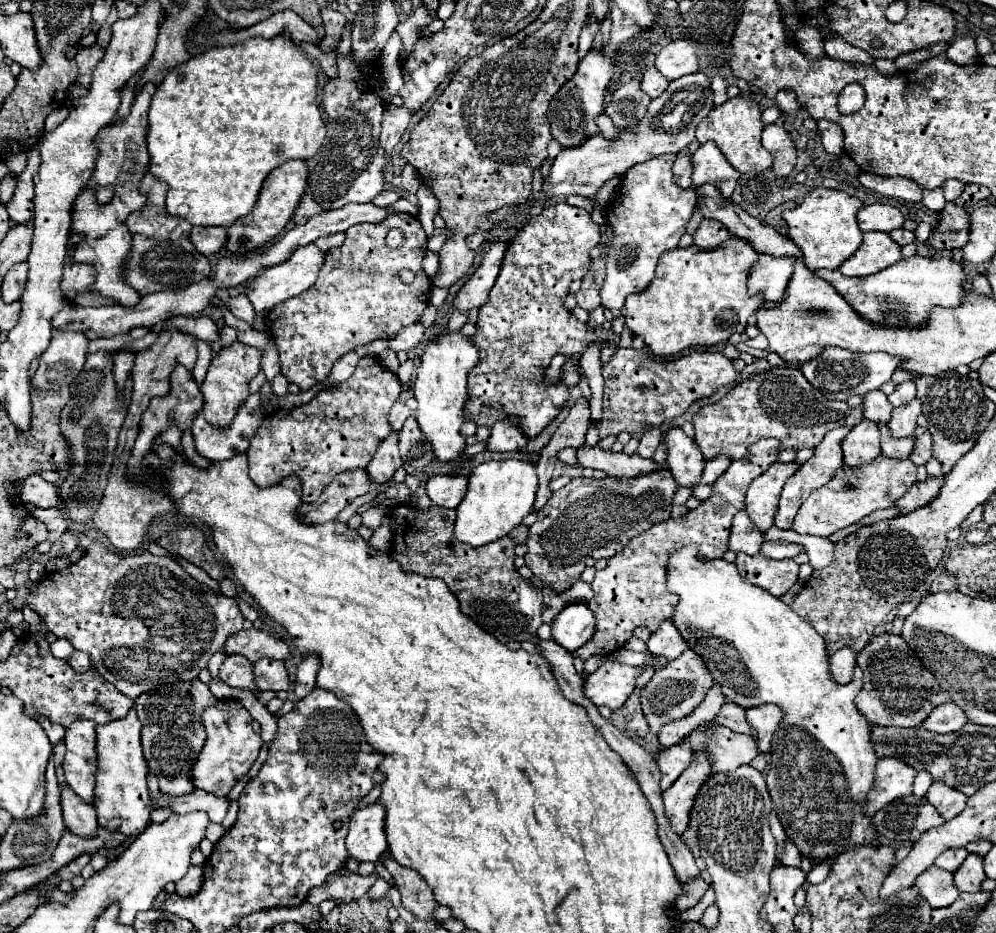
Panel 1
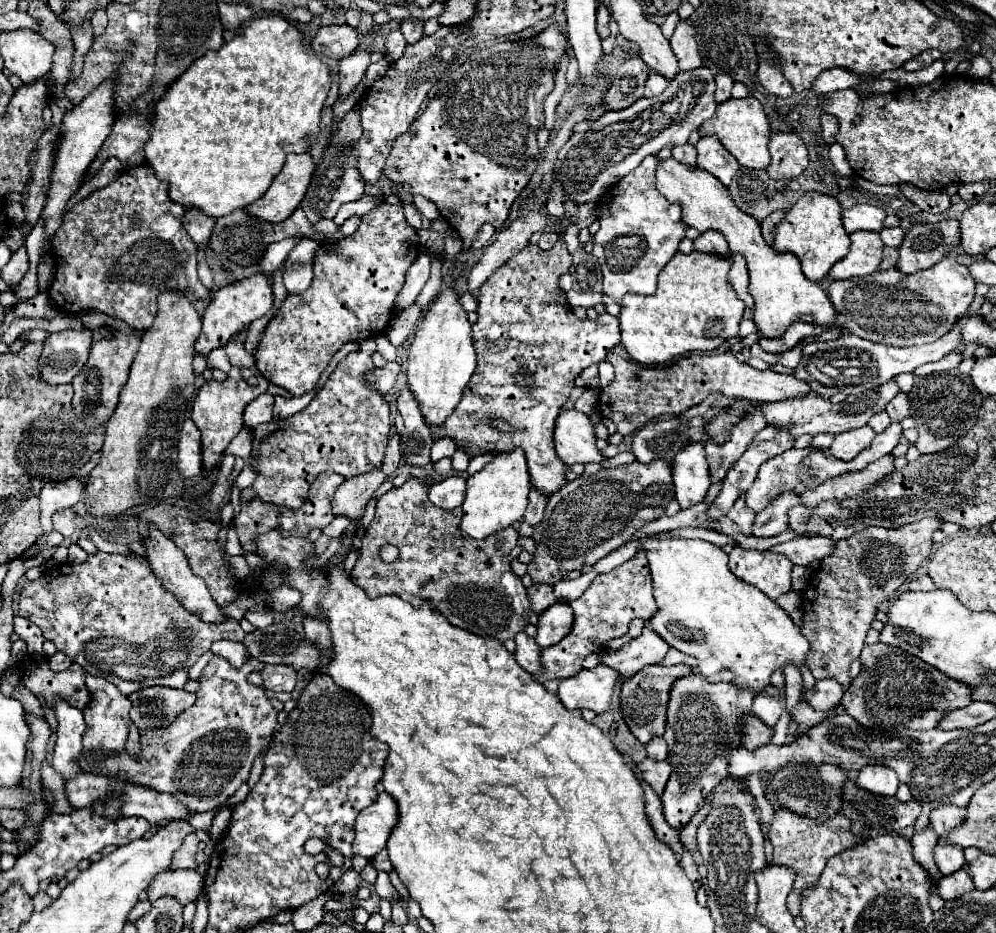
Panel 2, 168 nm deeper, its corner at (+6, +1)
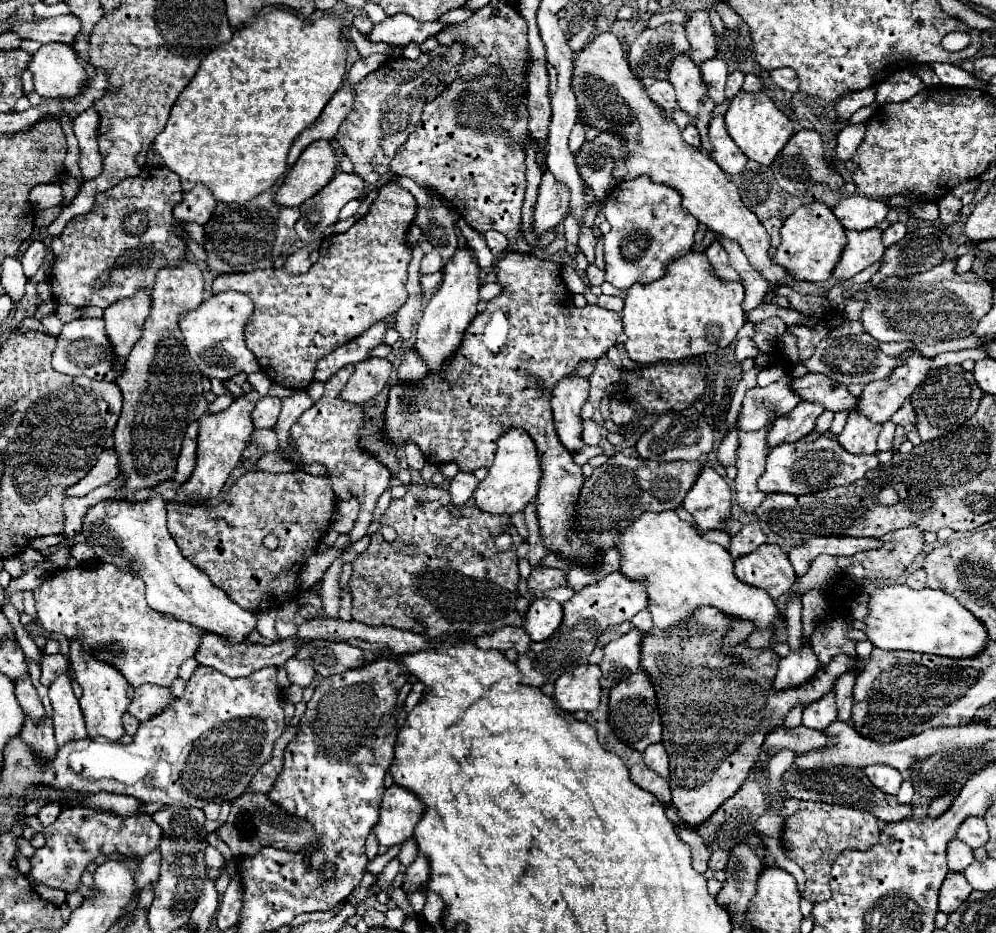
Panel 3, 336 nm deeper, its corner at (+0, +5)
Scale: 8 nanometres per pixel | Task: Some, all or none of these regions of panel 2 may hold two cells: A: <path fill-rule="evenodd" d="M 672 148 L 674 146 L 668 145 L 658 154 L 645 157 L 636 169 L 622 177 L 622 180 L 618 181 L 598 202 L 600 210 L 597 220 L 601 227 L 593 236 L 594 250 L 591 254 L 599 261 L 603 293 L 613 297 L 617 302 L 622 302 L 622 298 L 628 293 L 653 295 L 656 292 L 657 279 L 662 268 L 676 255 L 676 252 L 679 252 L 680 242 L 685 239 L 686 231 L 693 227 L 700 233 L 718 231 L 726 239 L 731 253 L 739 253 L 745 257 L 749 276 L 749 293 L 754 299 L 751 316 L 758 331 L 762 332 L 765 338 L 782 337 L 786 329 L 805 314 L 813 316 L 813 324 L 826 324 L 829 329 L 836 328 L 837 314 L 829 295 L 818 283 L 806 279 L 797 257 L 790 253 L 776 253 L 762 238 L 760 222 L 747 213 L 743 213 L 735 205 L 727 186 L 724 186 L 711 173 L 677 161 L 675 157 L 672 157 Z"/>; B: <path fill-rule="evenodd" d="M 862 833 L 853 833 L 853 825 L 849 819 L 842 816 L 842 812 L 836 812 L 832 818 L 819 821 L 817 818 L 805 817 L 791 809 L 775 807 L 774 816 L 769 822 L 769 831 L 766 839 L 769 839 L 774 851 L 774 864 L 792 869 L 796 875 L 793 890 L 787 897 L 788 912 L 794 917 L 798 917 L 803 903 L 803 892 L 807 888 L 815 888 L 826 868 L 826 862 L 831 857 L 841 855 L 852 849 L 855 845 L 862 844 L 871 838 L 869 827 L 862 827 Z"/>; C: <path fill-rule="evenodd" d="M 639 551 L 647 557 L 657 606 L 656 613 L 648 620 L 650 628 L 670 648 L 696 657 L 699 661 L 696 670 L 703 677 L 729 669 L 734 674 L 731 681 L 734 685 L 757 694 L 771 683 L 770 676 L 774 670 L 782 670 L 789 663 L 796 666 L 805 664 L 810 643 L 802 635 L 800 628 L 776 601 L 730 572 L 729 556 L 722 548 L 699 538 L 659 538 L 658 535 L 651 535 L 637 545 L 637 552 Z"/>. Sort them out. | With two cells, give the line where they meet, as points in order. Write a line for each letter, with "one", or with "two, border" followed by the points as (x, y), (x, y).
A: two, border (671, 156), (657, 163), (654, 183), (668, 200), (680, 207), (681, 220), (688, 228)
B: one
C: one

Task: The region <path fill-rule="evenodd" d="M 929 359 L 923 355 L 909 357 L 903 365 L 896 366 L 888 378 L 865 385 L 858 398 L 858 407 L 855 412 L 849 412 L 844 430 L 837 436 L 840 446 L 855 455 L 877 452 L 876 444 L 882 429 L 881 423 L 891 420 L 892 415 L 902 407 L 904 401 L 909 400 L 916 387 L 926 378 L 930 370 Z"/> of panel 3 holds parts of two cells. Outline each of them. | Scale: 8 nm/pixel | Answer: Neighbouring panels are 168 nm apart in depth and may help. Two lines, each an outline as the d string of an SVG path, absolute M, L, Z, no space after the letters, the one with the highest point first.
M923 355L909 357L903 365L896 366L888 378L865 385L855 412L865 415L873 423L891 420L926 378L930 370L929 359Z
M849 412L844 430L837 436L838 443L848 453L855 455L874 453L877 452L876 444L881 429L881 423L873 423L865 415Z

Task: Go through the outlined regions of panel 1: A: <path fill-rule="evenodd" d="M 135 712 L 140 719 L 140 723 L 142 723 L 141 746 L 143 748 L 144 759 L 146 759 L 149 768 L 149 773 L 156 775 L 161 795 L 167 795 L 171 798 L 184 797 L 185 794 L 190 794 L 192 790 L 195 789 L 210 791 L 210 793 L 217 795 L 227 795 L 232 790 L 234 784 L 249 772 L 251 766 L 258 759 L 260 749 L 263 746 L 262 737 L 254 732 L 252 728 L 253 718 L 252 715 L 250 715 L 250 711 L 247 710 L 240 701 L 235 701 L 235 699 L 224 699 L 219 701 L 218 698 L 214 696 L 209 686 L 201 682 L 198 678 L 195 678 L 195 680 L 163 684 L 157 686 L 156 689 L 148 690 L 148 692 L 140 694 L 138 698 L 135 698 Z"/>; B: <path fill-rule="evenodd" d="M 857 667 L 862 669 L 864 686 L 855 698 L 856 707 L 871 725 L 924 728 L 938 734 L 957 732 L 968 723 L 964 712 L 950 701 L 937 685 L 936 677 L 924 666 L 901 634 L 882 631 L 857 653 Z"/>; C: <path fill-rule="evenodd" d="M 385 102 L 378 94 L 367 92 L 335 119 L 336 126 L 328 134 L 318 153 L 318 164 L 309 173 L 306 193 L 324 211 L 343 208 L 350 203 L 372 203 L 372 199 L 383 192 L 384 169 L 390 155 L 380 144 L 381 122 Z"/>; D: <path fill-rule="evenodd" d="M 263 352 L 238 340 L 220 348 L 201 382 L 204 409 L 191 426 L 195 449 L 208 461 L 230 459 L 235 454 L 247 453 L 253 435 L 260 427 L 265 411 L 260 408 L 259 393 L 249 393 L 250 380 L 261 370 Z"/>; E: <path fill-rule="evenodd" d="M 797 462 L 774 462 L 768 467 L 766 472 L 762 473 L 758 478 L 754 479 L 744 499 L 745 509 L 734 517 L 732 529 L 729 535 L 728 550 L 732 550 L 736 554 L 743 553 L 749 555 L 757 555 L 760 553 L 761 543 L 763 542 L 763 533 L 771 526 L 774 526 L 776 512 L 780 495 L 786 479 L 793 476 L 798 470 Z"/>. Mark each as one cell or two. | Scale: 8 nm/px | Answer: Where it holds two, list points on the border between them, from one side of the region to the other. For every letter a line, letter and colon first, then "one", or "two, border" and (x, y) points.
A: two, border (219, 701), (210, 705), (201, 714), (206, 737), (191, 769), (195, 788)
B: two, border (949, 701), (940, 703), (919, 726)
C: one
D: two, border (249, 393), (237, 406), (231, 422), (227, 425), (215, 426), (200, 417)
E: two, border (745, 509), (744, 511), (751, 523), (762, 533)

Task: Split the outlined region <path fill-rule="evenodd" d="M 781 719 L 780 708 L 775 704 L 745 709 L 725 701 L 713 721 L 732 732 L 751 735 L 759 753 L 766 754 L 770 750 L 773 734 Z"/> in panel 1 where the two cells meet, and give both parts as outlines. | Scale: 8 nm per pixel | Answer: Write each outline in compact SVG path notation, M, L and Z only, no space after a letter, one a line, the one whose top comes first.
M725 701L720 707L718 714L713 718L716 724L729 728L732 732L751 735L753 733L746 722L746 709L737 706L733 702Z
M775 704L760 705L746 709L746 722L753 733L752 738L759 753L767 753L771 747L771 740L782 719L781 711Z

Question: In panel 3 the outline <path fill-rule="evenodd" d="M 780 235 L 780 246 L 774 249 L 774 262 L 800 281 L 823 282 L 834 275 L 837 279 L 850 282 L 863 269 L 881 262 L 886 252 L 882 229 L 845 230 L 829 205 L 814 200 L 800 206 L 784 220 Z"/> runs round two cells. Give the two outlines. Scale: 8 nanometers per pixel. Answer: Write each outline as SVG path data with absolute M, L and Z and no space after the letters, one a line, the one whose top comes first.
M814 200L800 206L784 220L780 235L780 246L774 249L774 262L800 281L823 282L830 279L847 245L845 227L830 206Z
M878 227L862 231L846 230L847 245L834 268L834 277L850 282L863 269L867 269L876 262L881 262L886 252L882 235L882 229Z

